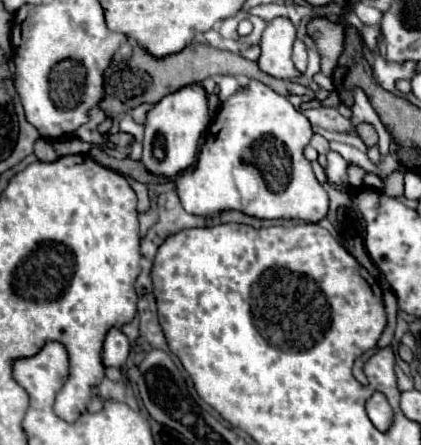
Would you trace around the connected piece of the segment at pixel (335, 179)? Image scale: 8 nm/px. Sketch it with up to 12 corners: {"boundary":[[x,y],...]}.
{"boundary":[[329,151],[323,167],[331,187],[345,189],[347,161]]}

